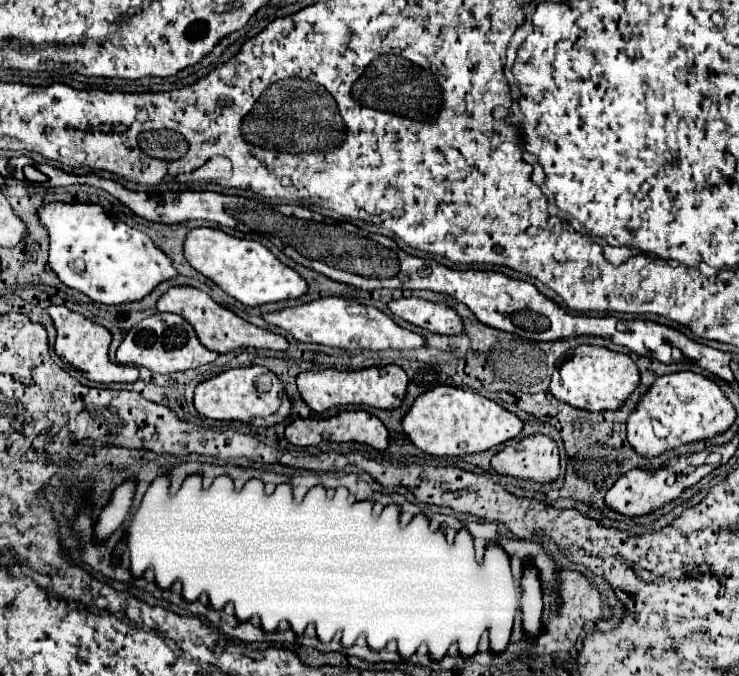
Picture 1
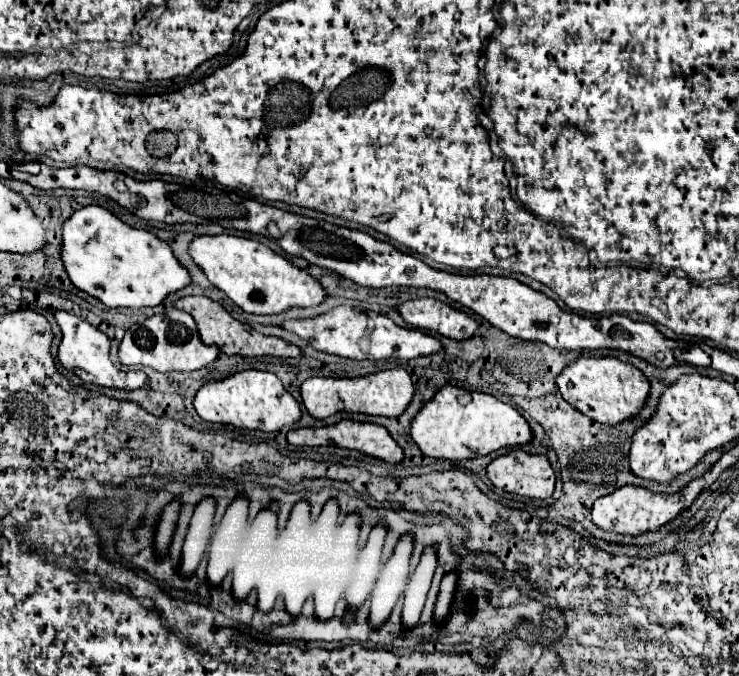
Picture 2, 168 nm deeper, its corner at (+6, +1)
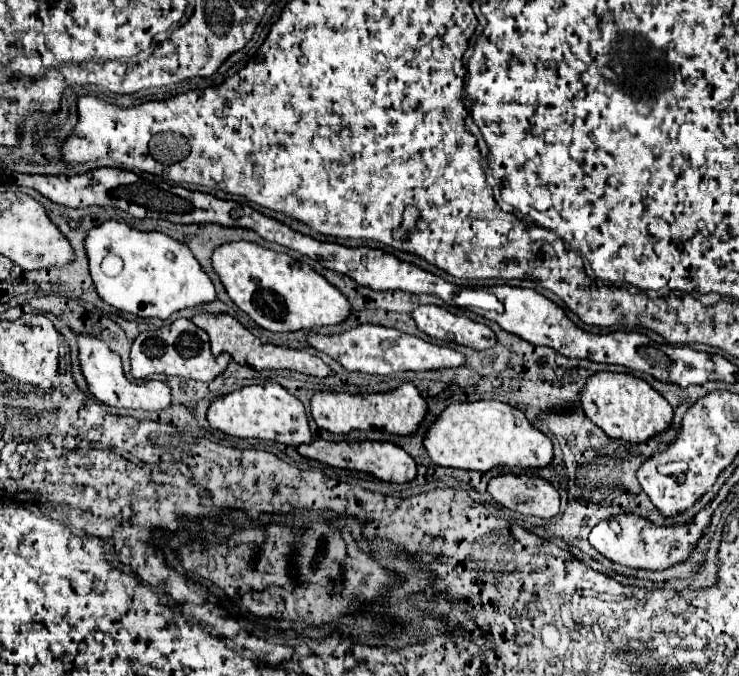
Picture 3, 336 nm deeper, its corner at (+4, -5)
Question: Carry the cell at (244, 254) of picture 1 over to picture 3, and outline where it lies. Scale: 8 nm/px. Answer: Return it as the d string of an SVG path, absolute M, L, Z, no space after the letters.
M238 241L218 247L212 255L212 265L230 299L260 327L272 333L294 333L300 329L338 325L352 315L352 305L338 287L330 285L308 263L296 261L286 253Z

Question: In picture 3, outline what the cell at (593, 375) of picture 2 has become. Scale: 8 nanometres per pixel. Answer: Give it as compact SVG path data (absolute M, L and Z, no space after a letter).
M596 373L588 379L580 393L580 403L584 413L612 439L622 439L628 443L646 443L654 435L666 431L672 423L674 411L658 391L654 391L646 381L622 375L622 373Z

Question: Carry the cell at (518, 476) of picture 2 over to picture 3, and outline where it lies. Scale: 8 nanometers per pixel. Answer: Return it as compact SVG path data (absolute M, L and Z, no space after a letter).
M500 475L488 483L490 497L516 513L552 519L558 513L558 491L544 479L534 475Z

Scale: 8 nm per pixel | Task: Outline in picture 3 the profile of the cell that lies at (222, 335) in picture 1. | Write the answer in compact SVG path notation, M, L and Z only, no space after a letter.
M196 315L194 323L204 329L210 337L210 345L214 355L218 353L228 353L238 365L246 365L252 369L288 369L288 371L298 371L304 375L312 377L330 377L332 369L316 355L310 355L308 351L296 351L288 347L276 347L272 343L262 343L258 337L254 337L246 327L242 327L234 317L230 315Z

